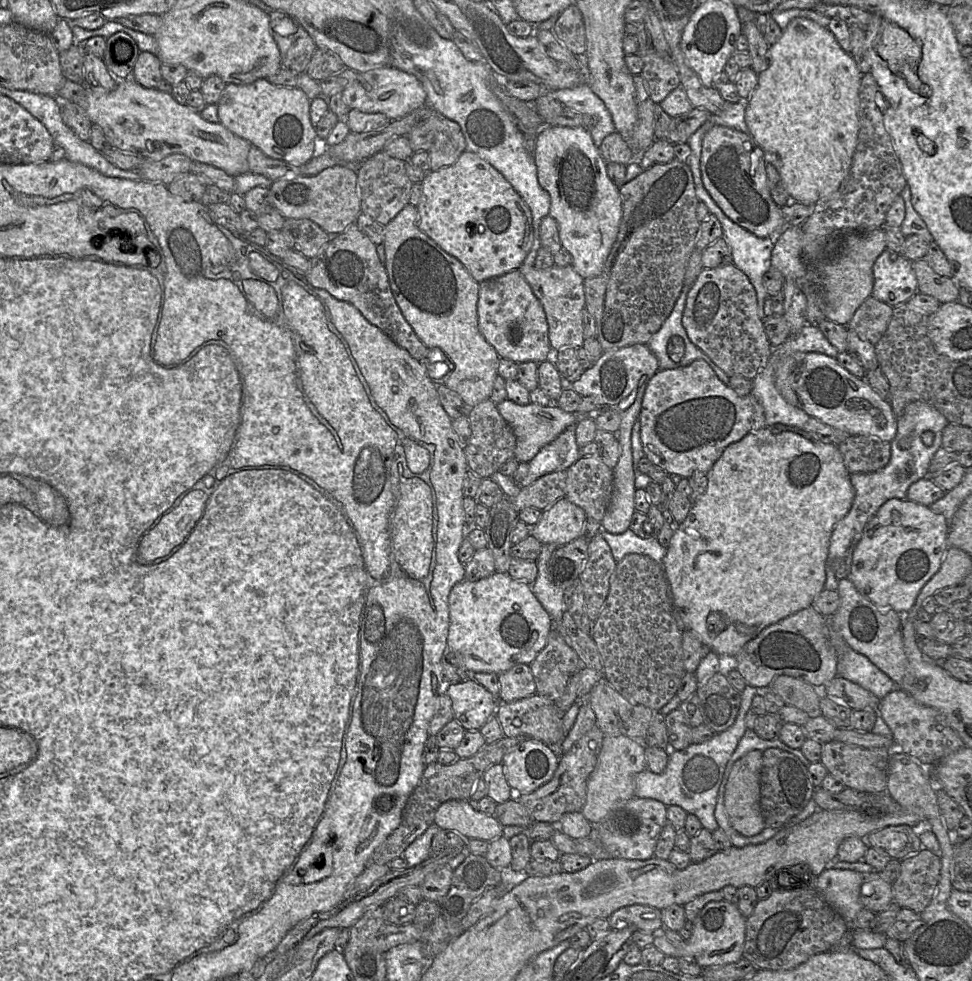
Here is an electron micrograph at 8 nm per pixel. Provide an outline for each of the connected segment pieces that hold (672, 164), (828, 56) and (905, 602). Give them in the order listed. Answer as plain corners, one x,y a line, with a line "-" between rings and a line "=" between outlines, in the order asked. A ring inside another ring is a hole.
672,159
643,170
619,188
622,217
616,241
603,271
584,279
585,308
596,323
596,339
603,351
647,344
668,318
680,295
688,261
695,250
700,223
696,218
698,198
690,168
686,162
=
792,19
780,40
769,47
768,67
758,74
757,87
746,101
745,121
749,135
763,151
766,162
776,167
792,201
815,205
837,190
847,176
857,145
858,93
863,75
828,27
811,19
=
889,499
866,524
862,537
853,551
851,571
847,578
861,595
880,609
891,609
899,614
905,614
913,607
922,587
940,568
949,547
948,531
947,519
928,506
908,499

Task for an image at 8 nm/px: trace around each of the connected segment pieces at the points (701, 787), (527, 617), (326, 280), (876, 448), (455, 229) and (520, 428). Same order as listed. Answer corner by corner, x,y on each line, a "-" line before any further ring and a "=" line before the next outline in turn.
746,685
741,692
741,704
735,722
725,731
714,734
713,737
701,744
690,744
678,751
669,751
668,761
664,771
660,774
644,769
638,773
634,780
634,795
638,798
657,800
666,806
679,806
687,814
695,815
704,829
710,832
718,828
714,811
717,795
725,766
737,745
743,737
746,726
746,713
750,710
755,695
764,695
769,687
753,687
=
494,572
475,582
455,584
449,594
449,617
447,652
460,657
471,678
478,672
501,674
516,664
530,665
544,648
552,630
552,619
533,594
531,585
517,581
507,573
=
355,223
329,241
322,252
309,260
305,279
312,287
323,289
334,298
352,304
367,321
384,332
413,358
421,362
426,359
429,348
416,336
397,305
376,245
=
851,435
837,447
850,475
875,472
890,461
891,443
876,436
=
465,150
454,164
438,171
427,172
427,175
421,184
422,196
419,204
416,206
418,211
418,228
429,238
431,238
446,253
459,260
469,271
475,281
480,283
484,280
504,275
510,271
518,270
521,267
533,242
531,210
526,205
522,197
513,188
513,186
491,164
482,159
476,153
=
506,399
500,403
497,404
497,409
499,411
499,413
502,415
502,417
505,419
505,421
509,424
509,426
512,428
514,435
516,437
516,448
515,448
515,457
514,459
517,460
518,462
529,462
544,446
546,446
547,444
551,443
552,441
554,441
565,429
567,429
570,425
575,425
577,423
577,421
582,417
582,416
589,416
589,415
578,415
575,412
573,413
569,413
569,412
565,412
562,409
560,409
559,407
555,406
555,405
548,405
548,406
541,406
538,404
533,404
533,403
529,403
527,405
518,405
515,402

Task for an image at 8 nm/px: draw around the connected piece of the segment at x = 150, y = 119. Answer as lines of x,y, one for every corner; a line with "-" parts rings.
129,78
118,81
110,92
94,92
83,85
71,100
86,111
92,123
102,128
113,148
153,160
183,154
193,162
215,166
233,177
250,172
247,161
250,142
233,134
220,122
206,121
200,113
157,88
143,87

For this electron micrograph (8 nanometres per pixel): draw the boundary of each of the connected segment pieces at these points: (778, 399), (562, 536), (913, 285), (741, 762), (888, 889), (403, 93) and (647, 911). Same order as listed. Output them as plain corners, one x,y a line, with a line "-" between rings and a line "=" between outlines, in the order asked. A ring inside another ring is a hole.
772,351
767,365
753,379
752,394
763,407
766,426
782,424
802,429
813,417
782,397
776,387
775,371
776,356
=
563,497
545,510
542,510
538,523
530,529
529,535
533,535
541,544
563,546
581,536
586,520
585,511
566,497
=
886,248
873,265
871,296
896,307
907,303
916,293
918,283
912,261
=
752,750
738,759
730,772
724,794
724,806
731,827
743,836
755,836
766,827
760,807
760,776
763,751
=
880,871
865,874
860,901
865,909
879,913
893,902
893,885
881,877
=
392,66
358,72
357,78
340,93
349,108
365,113
382,113
391,121
427,103
427,94
420,81
414,75
=
644,905
622,907
613,912
608,918
610,930
620,930
634,926
645,933
658,932
663,926
659,909

